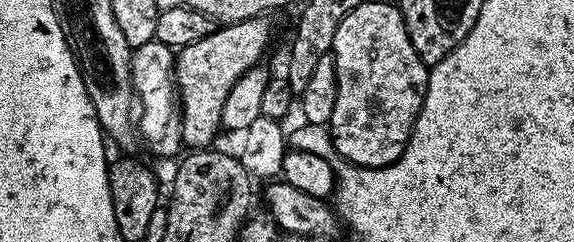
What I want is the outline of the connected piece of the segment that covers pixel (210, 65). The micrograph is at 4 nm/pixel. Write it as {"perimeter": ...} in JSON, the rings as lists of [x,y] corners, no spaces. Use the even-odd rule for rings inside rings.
{"perimeter":[[[268,19],[244,20],[214,27],[207,38],[191,42],[176,53],[173,74],[181,106],[182,145],[191,150],[205,150],[222,131],[223,102],[231,94],[231,86],[243,78],[247,70],[262,63],[261,55],[269,48],[273,32]]]}

